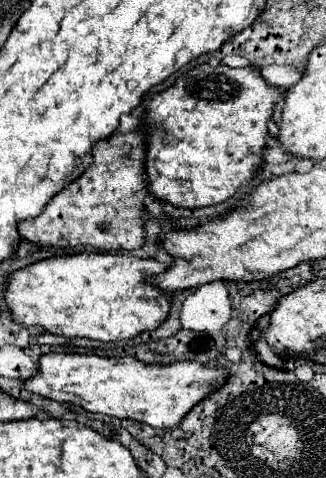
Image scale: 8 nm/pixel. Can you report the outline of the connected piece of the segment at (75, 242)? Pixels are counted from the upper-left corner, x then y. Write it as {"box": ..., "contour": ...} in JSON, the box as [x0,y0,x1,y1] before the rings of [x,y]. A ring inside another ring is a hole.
{"box":[18,130,148,252],"contour":[[[140,130],[136,132],[128,132],[128,134],[112,134],[108,140],[100,140],[94,144],[92,148],[92,164],[84,170],[82,176],[78,176],[74,182],[70,182],[66,188],[62,188],[56,196],[52,196],[52,200],[46,204],[46,208],[42,210],[40,216],[24,220],[18,224],[18,234],[22,240],[26,242],[34,242],[38,246],[52,246],[52,248],[78,248],[78,246],[92,246],[98,252],[122,252],[122,250],[136,250],[142,246],[144,242],[144,220],[142,220],[142,198],[148,196],[148,184],[146,184],[146,176],[144,176],[144,134]]]}

